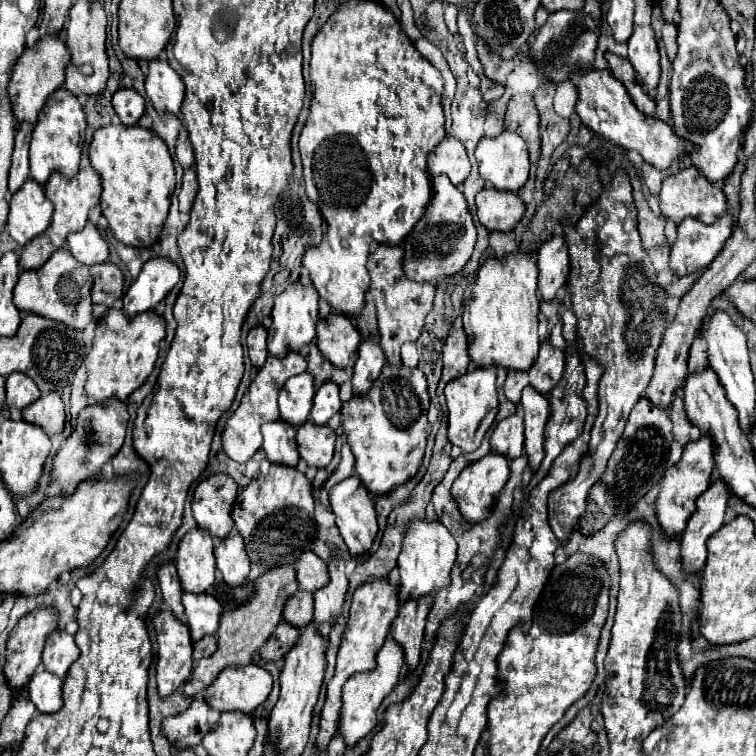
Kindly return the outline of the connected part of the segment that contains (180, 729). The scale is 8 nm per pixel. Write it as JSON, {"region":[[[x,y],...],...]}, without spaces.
{"region":[[[195,697],[187,711],[163,721],[163,731],[173,747],[197,747],[203,735],[217,723],[219,711],[213,711],[203,697]]]}

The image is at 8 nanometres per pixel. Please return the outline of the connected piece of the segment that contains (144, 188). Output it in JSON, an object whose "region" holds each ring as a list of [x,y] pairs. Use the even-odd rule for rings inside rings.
{"region":[[[117,89],[113,93],[113,109],[123,125],[107,125],[97,129],[89,143],[89,161],[101,177],[103,187],[101,211],[117,241],[133,247],[151,247],[159,239],[171,205],[169,195],[175,189],[173,159],[167,145],[151,129],[137,125],[145,113],[145,101],[135,89]]]}

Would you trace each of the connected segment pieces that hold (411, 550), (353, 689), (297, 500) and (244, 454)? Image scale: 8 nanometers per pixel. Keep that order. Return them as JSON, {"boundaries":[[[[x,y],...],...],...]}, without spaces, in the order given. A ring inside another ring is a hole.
{"boundaries":[[[[413,521],[409,533],[405,535],[403,549],[399,553],[399,601],[405,603],[409,599],[419,599],[425,595],[435,595],[443,587],[449,585],[449,573],[455,563],[457,543],[447,527],[443,527],[439,521]]],[[[387,639],[381,651],[377,653],[377,667],[369,673],[357,673],[353,675],[345,687],[343,687],[343,707],[341,707],[341,717],[339,717],[339,735],[343,737],[347,747],[357,745],[363,737],[371,733],[371,729],[377,725],[377,709],[381,701],[393,691],[393,687],[399,683],[399,673],[403,667],[403,655],[401,649],[395,647],[393,639]]],[[[271,465],[269,473],[259,473],[237,497],[231,517],[245,539],[247,555],[263,569],[295,563],[305,549],[311,547],[317,533],[313,517],[311,481],[295,467]]],[[[289,353],[287,357],[273,357],[269,355],[265,365],[259,369],[257,377],[253,379],[253,383],[247,387],[247,391],[241,397],[241,405],[239,409],[231,415],[231,419],[227,421],[227,427],[221,435],[221,443],[223,443],[223,451],[227,453],[229,459],[237,461],[237,463],[245,463],[249,461],[263,443],[261,437],[261,425],[269,423],[269,421],[277,421],[279,419],[279,407],[277,407],[277,397],[281,387],[285,385],[285,381],[297,373],[303,373],[307,369],[307,361],[305,357],[301,357],[299,353]]]]}

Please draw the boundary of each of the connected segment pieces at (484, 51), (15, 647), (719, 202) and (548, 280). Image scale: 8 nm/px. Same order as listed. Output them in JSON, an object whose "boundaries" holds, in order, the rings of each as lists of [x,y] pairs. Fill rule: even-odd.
{"boundaries":[[[[481,39],[477,41],[477,51],[479,51],[479,61],[481,61],[481,65],[483,65],[485,75],[487,75],[493,83],[505,85],[507,75],[513,71],[513,61],[505,61],[505,59],[501,59],[499,55],[493,55],[493,53],[485,47],[485,43],[481,43]]],[[[39,607],[19,619],[17,627],[7,639],[7,663],[5,677],[11,691],[19,691],[41,663],[45,639],[57,629],[57,611],[51,607]]],[[[687,167],[663,181],[663,187],[659,193],[659,209],[661,209],[661,215],[665,219],[675,221],[675,225],[679,225],[685,217],[697,217],[703,223],[713,223],[727,209],[727,199],[723,191],[715,187],[711,181],[707,181],[695,167]]],[[[553,235],[537,251],[539,267],[539,293],[545,301],[553,299],[557,291],[567,283],[569,275],[569,253],[563,235]]]]}

